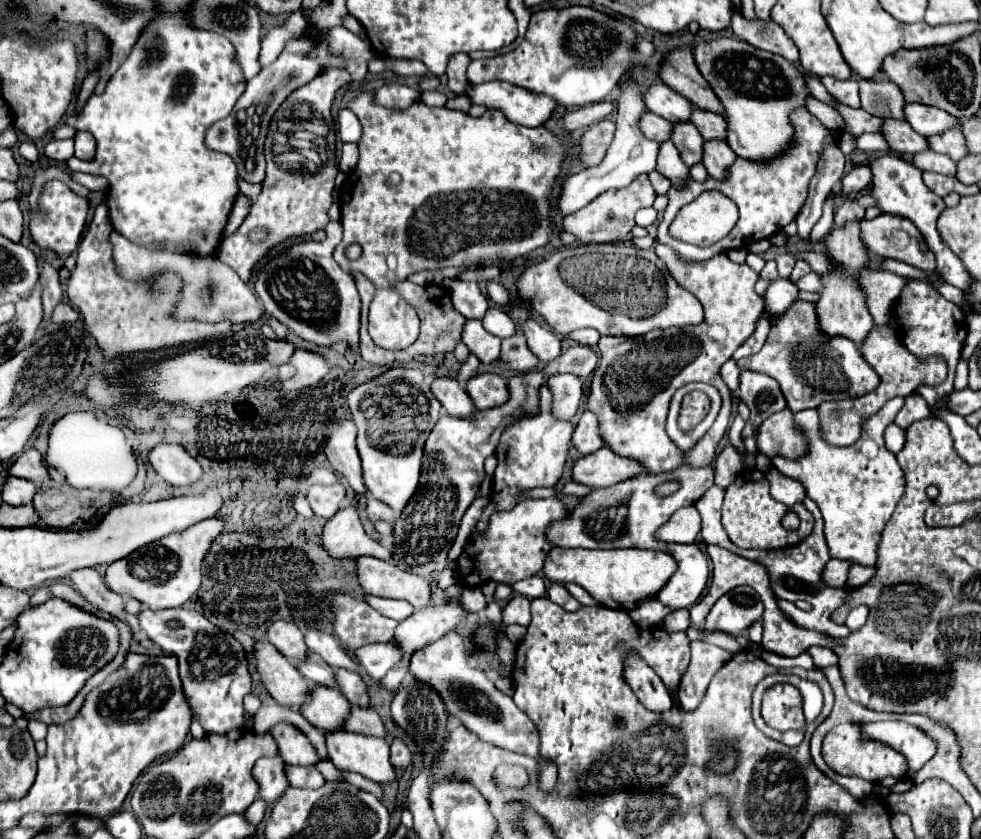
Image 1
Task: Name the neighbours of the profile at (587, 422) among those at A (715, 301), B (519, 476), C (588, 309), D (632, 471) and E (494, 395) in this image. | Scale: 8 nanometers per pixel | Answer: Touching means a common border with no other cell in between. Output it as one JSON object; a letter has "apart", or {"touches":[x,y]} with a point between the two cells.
{"A":{"touches":[598,424]},"B":{"touches":[571,435]},"C":"apart","D":{"touches":[594,451]},"E":"apart"}

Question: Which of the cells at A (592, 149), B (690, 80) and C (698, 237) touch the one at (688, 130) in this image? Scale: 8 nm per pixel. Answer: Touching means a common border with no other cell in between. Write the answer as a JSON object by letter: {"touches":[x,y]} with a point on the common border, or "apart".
{"A":"apart","B":"apart","C":"apart"}

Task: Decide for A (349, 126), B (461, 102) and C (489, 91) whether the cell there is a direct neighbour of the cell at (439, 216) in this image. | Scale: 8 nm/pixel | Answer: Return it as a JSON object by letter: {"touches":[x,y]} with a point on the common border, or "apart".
{"A":{"touches":[358,120]},"B":{"touches":[455,109]},"C":{"touches":[512,121]}}

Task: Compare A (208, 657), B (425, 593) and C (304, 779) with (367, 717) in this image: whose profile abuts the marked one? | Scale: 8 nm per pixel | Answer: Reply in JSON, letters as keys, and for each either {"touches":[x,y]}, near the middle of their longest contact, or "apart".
{"A":"apart","B":"apart","C":"apart"}

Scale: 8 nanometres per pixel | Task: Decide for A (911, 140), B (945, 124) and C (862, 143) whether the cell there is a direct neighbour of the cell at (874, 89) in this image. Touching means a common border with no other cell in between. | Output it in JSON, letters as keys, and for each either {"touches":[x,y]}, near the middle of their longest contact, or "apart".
{"A":{"touches":[894,119]},"B":{"touches":[904,111]},"C":"apart"}

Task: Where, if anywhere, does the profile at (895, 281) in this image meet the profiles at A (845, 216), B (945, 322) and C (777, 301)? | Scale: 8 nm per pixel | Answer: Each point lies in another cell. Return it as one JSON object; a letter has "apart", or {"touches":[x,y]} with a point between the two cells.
{"A":"apart","B":{"touches":[897,298]},"C":"apart"}

